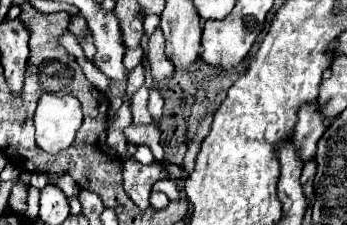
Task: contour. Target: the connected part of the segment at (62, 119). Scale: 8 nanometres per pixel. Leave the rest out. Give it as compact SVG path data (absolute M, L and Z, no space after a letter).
M44 94L36 108L36 144L48 152L58 154L68 148L82 126L80 102L72 96Z

